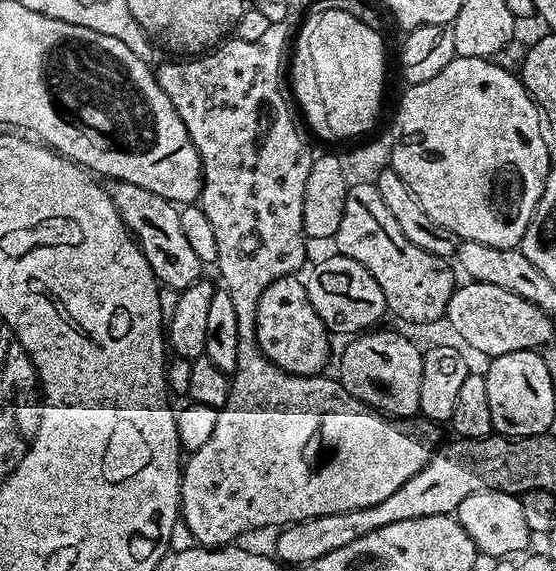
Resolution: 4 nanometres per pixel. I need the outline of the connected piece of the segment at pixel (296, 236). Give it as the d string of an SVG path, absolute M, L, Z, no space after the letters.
M286 21L276 22L268 27L268 32L255 41L245 41L235 36L233 39L223 40L214 46L213 49L201 54L191 56L189 59L170 59L162 66L157 66L156 76L164 95L172 99L172 107L176 107L176 115L184 123L192 143L202 160L202 196L200 204L204 215L208 215L208 223L212 223L212 232L216 234L216 251L218 260L216 270L222 276L224 295L230 301L230 308L234 311L234 318L237 322L237 334L239 335L239 347L236 348L236 367L229 378L229 393L227 401L218 410L216 427L212 431L208 443L204 447L193 450L185 458L182 467L182 503L180 506L180 521L186 524L186 529L195 537L197 544L202 547L221 547L237 542L238 537L245 533L250 533L253 529L266 529L269 525L285 527L293 525L296 521L307 521L313 517L323 517L333 513L347 513L356 511L364 507L372 507L376 503L384 503L388 495L392 495L416 471L420 471L432 459L432 455L438 452L440 440L438 441L439 426L433 421L425 419L395 419L385 416L365 405L350 394L342 385L341 380L330 377L318 377L322 375L303 375L301 372L286 373L273 365L260 351L258 340L256 339L256 311L260 303L260 295L276 279L297 274L298 268L306 261L306 244L308 238L304 231L304 187L308 187L308 171L312 171L312 163L315 154L310 153L304 138L298 134L298 129L294 126L294 121L290 118L291 106L288 104L287 94L284 92L284 73L282 77L282 60L286 57L286 40L290 33L286 28Z

